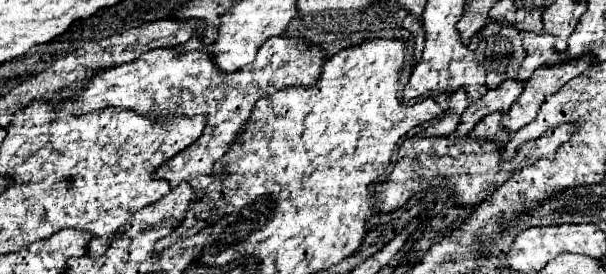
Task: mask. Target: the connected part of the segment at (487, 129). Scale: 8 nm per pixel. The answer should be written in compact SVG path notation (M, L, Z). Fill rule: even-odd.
M492 113L488 117L484 117L476 127L474 131L470 133L472 139L476 141L494 141L498 143L500 147L506 145L506 141L510 139L508 131L500 127L500 119L502 119L502 113Z

